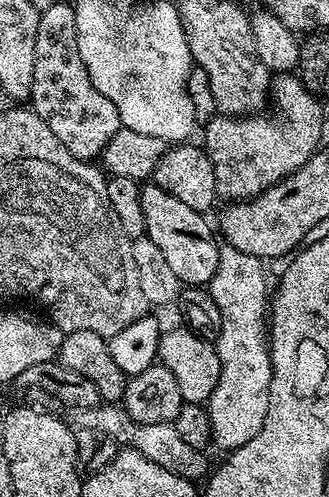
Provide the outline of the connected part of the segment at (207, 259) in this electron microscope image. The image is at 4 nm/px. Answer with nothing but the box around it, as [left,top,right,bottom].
[140,182,221,285]

